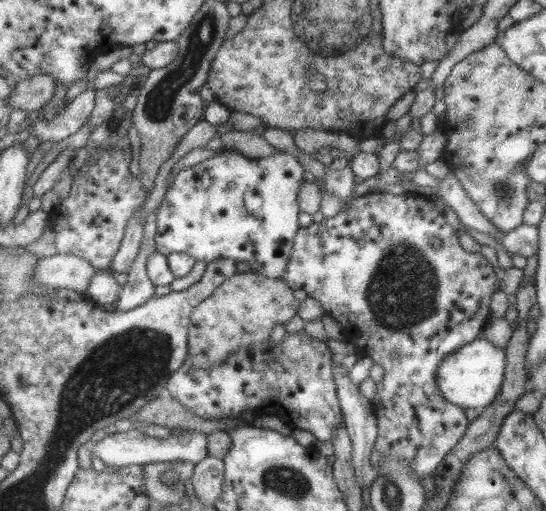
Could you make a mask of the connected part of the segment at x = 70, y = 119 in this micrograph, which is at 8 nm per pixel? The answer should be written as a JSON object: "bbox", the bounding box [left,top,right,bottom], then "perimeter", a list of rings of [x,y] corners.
{"bbox":[30,89,95,142],"perimeter":[[[86,89],[76,95],[68,103],[68,107],[64,111],[60,111],[52,121],[40,124],[33,123],[30,128],[32,128],[32,133],[36,131],[36,139],[41,139],[42,142],[58,142],[78,131],[78,128],[82,128],[94,109],[95,93],[92,89]]]}

